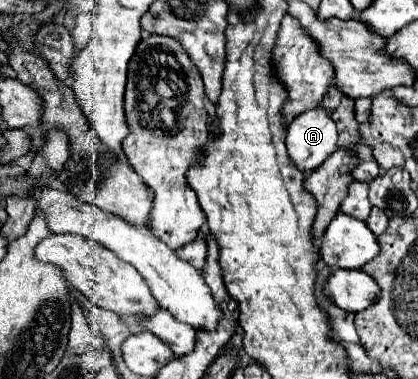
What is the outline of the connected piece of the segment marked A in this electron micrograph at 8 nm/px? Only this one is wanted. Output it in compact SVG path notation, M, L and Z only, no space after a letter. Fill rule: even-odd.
M321 104L293 118L287 130L287 150L303 172L315 170L337 150L335 122Z

